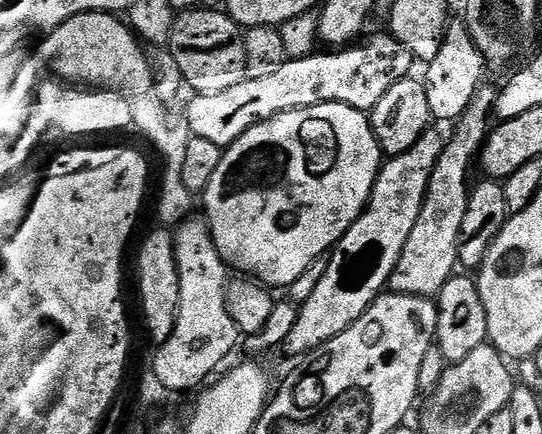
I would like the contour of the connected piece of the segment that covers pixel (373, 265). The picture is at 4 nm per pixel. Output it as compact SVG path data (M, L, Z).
M429 130L410 146L410 150L406 150L406 154L383 161L364 213L352 223L350 230L346 230L327 257L326 274L322 274L314 294L299 305L298 322L294 322L290 338L284 340L283 351L295 358L307 356L358 322L358 318L362 318L368 307L388 288L388 279L394 274L394 266L398 266L398 258L402 258L406 238L410 230L414 230L418 214L422 214L430 174L434 174L434 166L445 143L443 135L440 137L435 130Z

